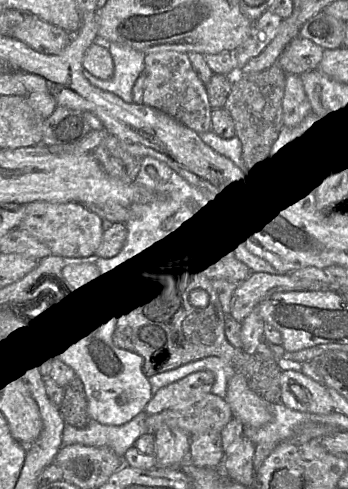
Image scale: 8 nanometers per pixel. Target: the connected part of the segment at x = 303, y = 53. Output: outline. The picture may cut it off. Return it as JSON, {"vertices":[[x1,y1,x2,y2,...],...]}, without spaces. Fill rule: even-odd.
{"vertices":[[298,36,286,47,278,65,286,74,300,76,309,70,319,69,324,51,313,41]]}

